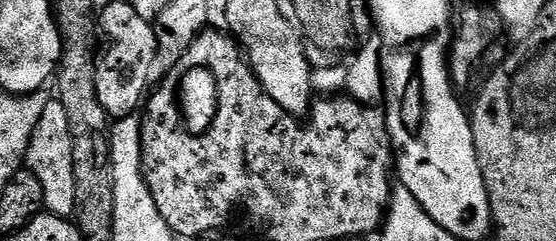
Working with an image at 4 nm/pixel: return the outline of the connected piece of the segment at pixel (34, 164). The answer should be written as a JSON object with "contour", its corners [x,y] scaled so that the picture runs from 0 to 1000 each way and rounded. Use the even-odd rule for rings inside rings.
{"contour":[[[86,415],[81,432],[81,465],[74,465],[74,498],[67,498],[67,531],[59,531],[59,564],[52,581],[45,689],[74,759],[74,797],[81,797],[77,851],[83,884],[126,909],[135,884],[138,759],[131,751],[131,577],[124,568],[117,432],[103,415]]]}

